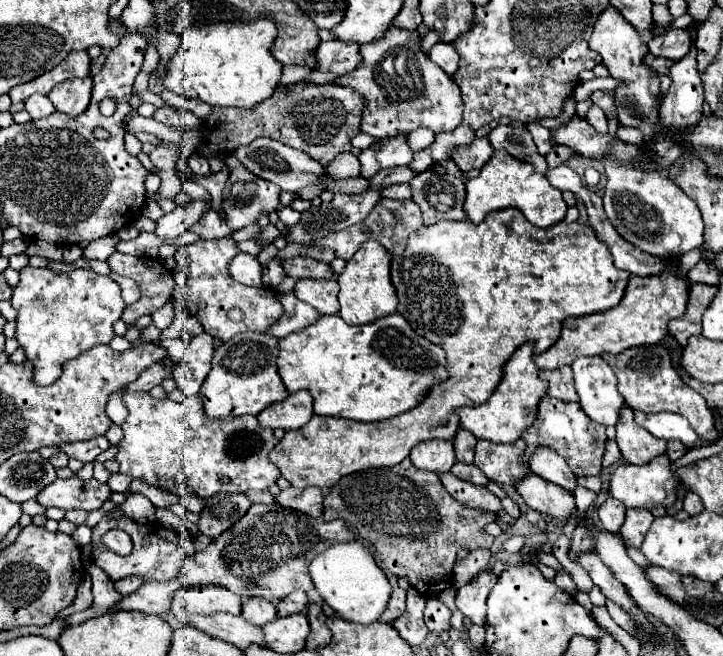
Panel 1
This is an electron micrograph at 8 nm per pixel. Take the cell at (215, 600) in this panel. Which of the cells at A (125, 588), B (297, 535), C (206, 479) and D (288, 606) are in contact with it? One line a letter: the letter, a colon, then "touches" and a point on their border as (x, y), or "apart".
A: apart
B: touches (205, 585)
C: apart
D: apart

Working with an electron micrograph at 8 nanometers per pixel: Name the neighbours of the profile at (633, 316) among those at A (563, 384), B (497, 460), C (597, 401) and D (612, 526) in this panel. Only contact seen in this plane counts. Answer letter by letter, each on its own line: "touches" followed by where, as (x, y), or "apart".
A: touches (556, 367)
B: apart
C: touches (585, 355)
D: apart

